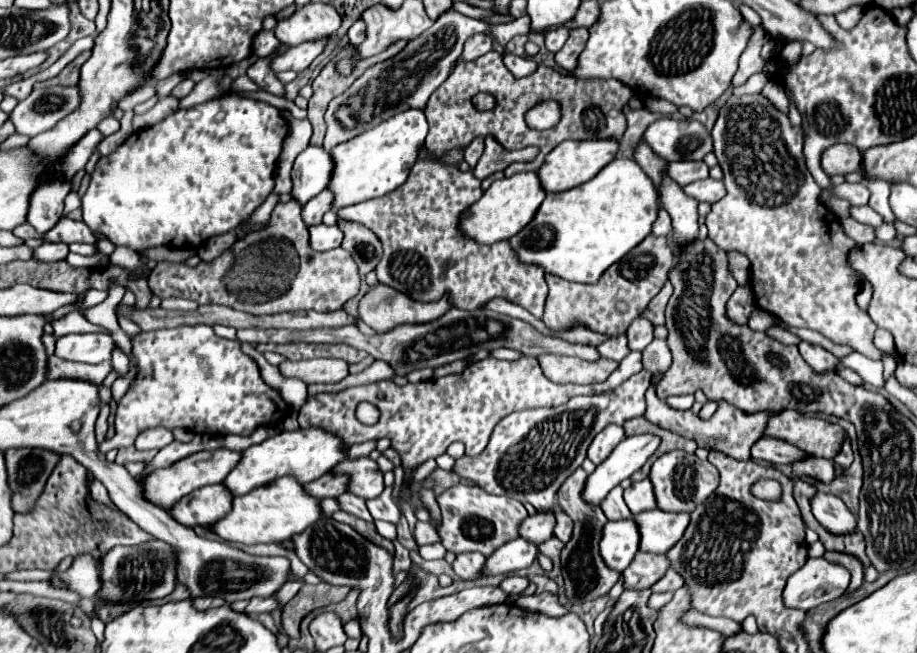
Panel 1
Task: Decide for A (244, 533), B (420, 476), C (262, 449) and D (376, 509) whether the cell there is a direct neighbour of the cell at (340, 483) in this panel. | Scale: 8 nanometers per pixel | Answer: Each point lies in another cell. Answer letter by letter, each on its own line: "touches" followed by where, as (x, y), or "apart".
A: touches (309, 494)
B: apart
C: touches (317, 478)
D: apart

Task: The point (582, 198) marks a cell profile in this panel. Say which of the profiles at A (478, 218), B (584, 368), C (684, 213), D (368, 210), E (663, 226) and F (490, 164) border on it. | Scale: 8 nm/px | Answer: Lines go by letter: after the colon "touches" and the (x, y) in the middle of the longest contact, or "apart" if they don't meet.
A: touches (531, 218)
B: apart
C: touches (659, 199)
D: touches (522, 261)
E: touches (655, 219)
F: apart

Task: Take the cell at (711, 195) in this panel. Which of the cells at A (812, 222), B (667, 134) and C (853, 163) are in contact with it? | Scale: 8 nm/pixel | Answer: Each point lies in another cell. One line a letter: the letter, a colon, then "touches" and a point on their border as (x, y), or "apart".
A: touches (724, 195)
B: apart
C: apart

